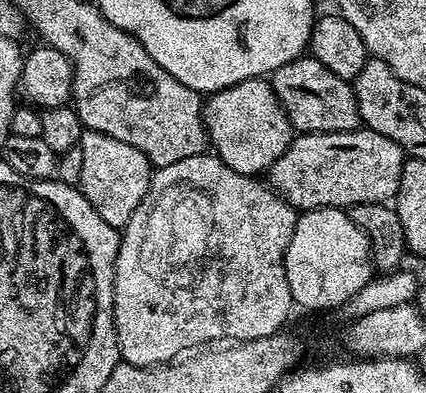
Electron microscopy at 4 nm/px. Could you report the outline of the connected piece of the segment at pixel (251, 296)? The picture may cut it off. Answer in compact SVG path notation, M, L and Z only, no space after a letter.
M213 152L176 160L176 164L157 167L151 173L148 192L144 200L140 200L136 212L132 212L132 220L128 220L128 224L121 227L118 240L118 255L114 269L114 331L118 337L118 353L121 361L133 366L170 364L179 356L190 352L185 350L190 350L193 346L202 346L205 342L218 342L221 338L230 338L226 340L234 342L260 340L279 333L285 327L282 325L289 320L290 310L295 309L295 304L292 292L288 292L284 252L288 252L288 240L292 240L292 232L300 224L300 214L276 191L270 189L265 181L257 182L254 178L257 177L228 168L228 164L221 162Z

